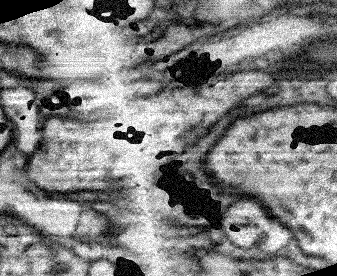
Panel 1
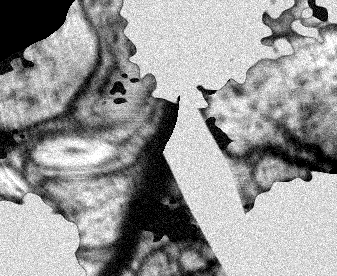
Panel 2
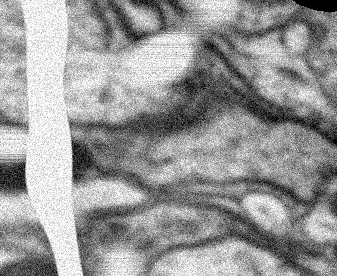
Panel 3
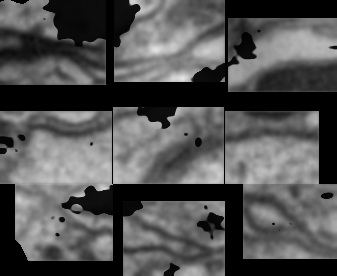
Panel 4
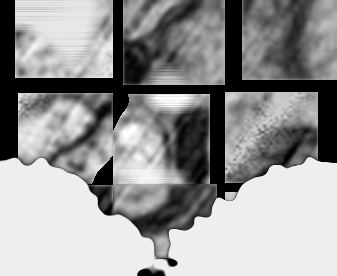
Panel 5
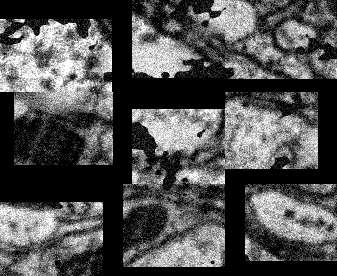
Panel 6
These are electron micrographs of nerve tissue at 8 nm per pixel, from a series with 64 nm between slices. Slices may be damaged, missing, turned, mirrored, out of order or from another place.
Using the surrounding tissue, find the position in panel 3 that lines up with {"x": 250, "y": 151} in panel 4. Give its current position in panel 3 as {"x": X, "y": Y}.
{"x": 89, "y": 109}

